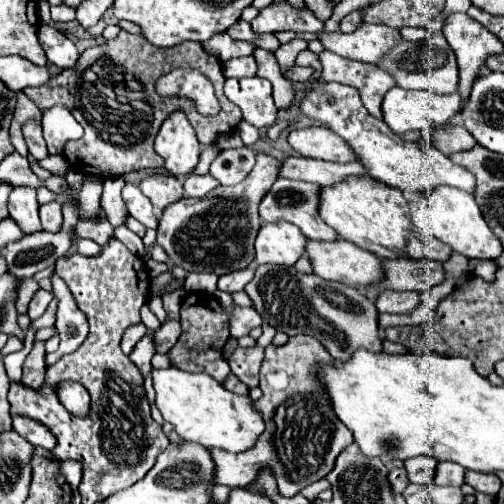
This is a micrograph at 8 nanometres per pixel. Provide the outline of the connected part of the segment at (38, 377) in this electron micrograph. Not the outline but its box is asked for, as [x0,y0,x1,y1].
[23,342,45,388]

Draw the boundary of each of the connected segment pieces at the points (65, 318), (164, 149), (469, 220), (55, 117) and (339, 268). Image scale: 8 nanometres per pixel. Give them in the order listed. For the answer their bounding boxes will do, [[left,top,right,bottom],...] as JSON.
[[47,276,87,366],[155,112,201,178],[411,186,503,260],[43,106,83,154],[307,240,383,286]]

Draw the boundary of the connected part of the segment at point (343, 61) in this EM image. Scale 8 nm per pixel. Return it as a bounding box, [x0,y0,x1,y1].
[319,50,397,120]

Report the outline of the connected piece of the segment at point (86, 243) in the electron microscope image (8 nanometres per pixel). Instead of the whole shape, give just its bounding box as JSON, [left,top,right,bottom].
[73,234,101,256]

